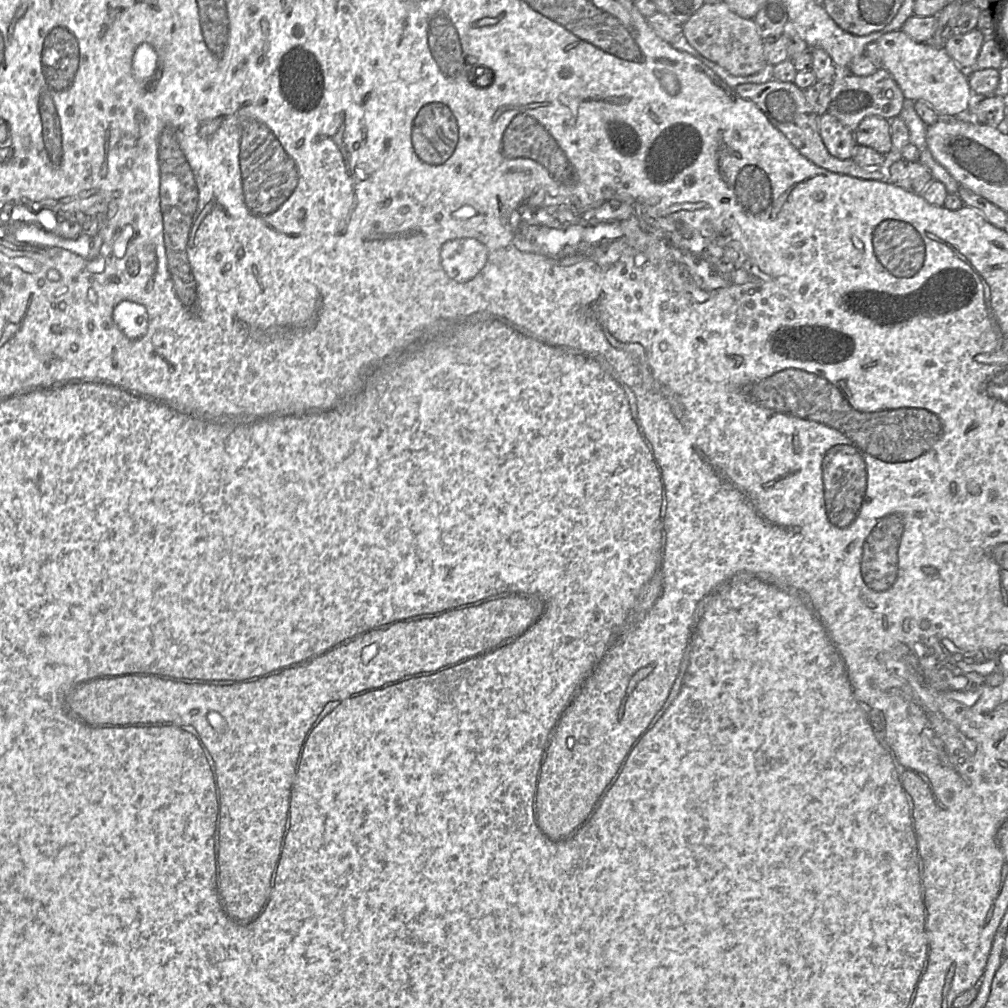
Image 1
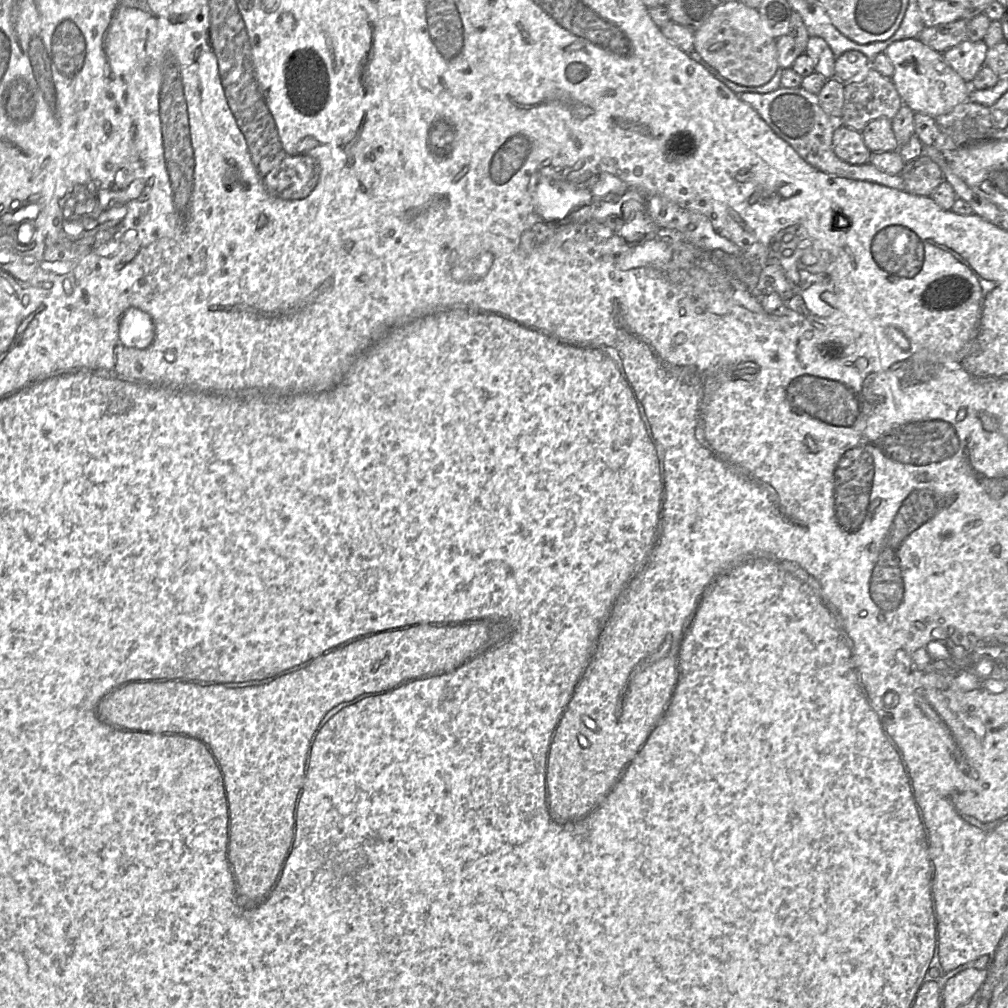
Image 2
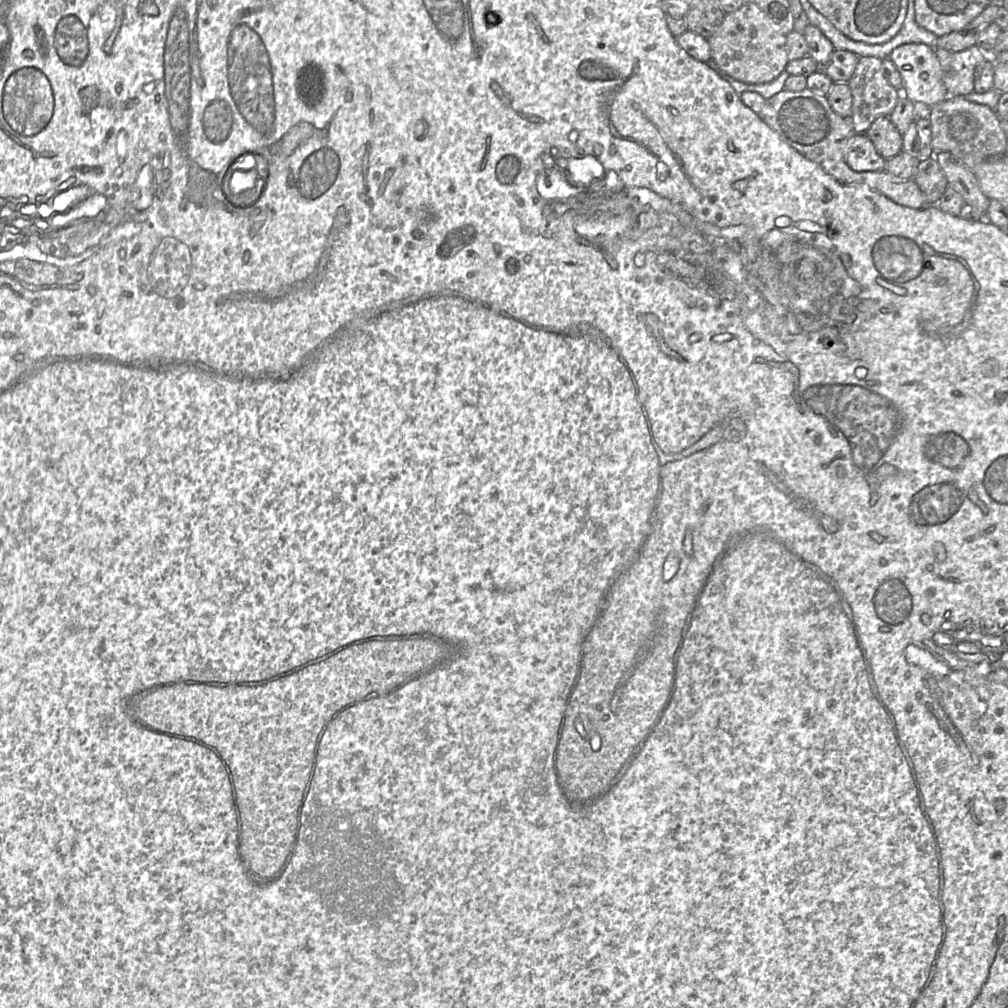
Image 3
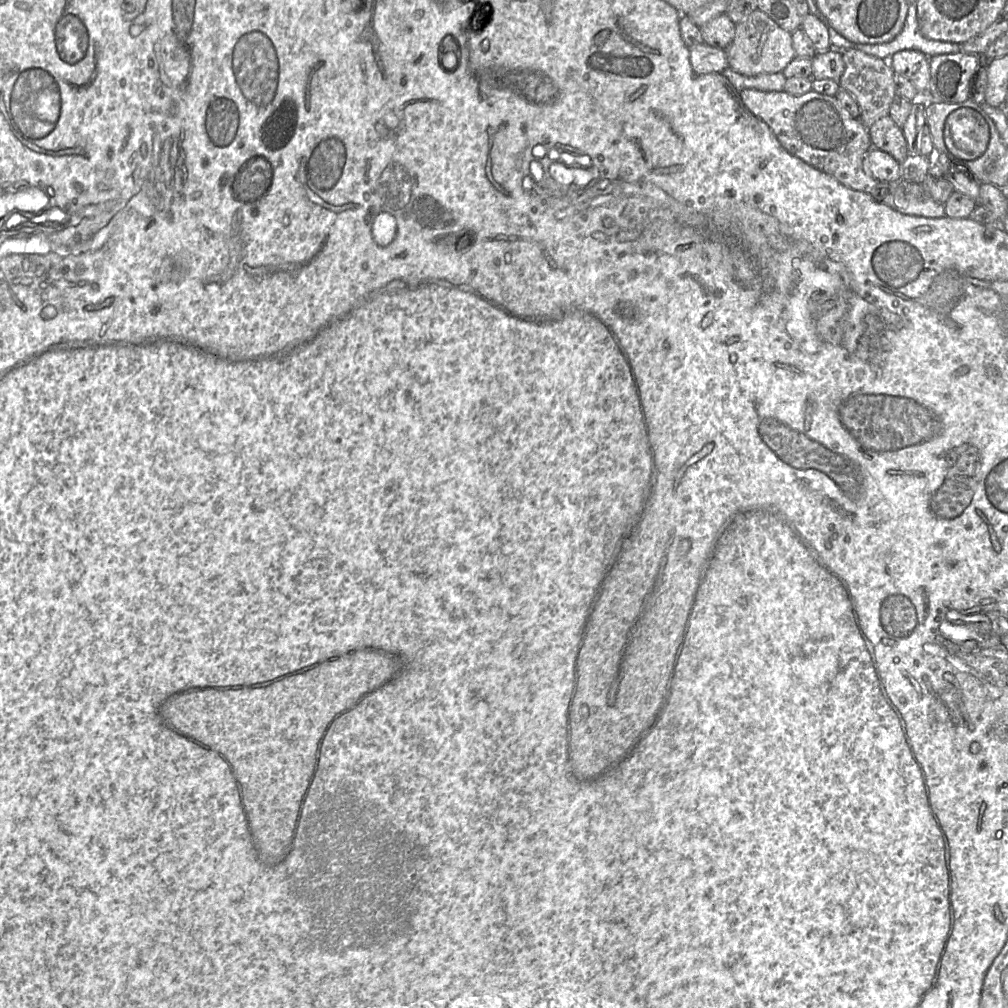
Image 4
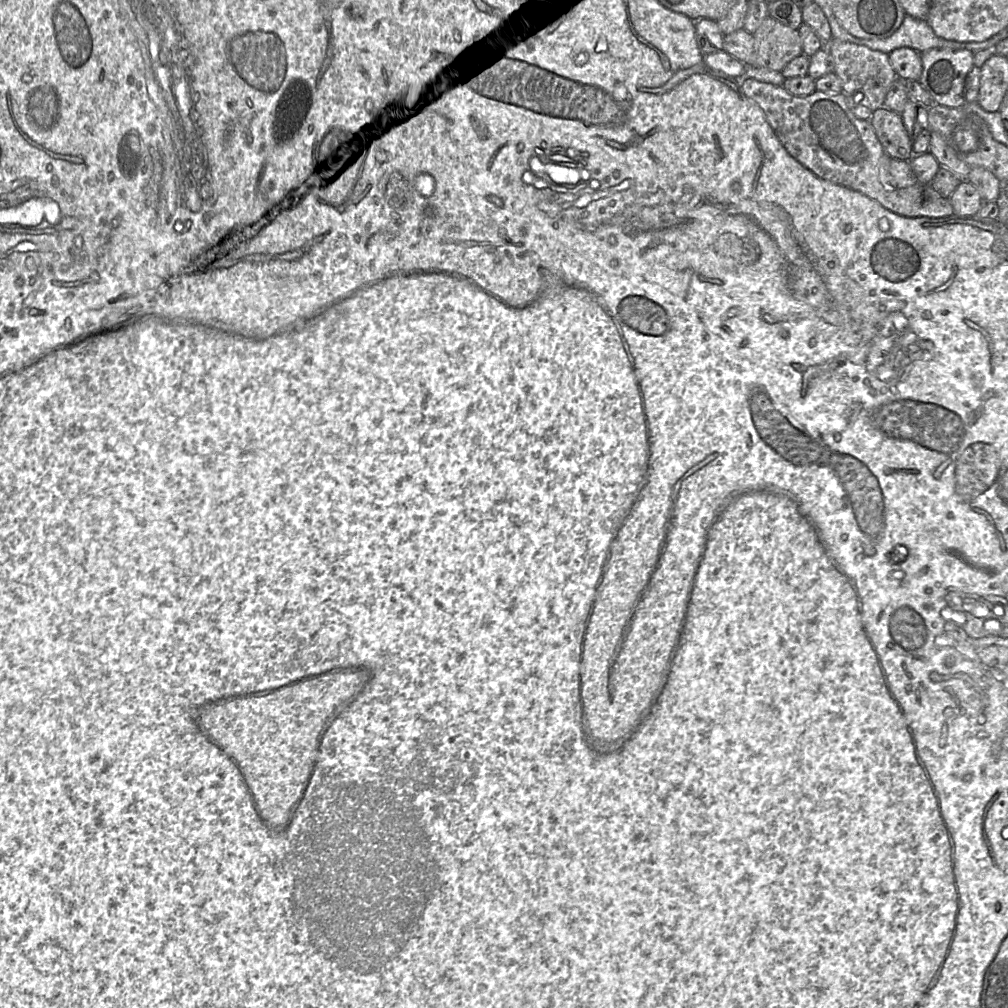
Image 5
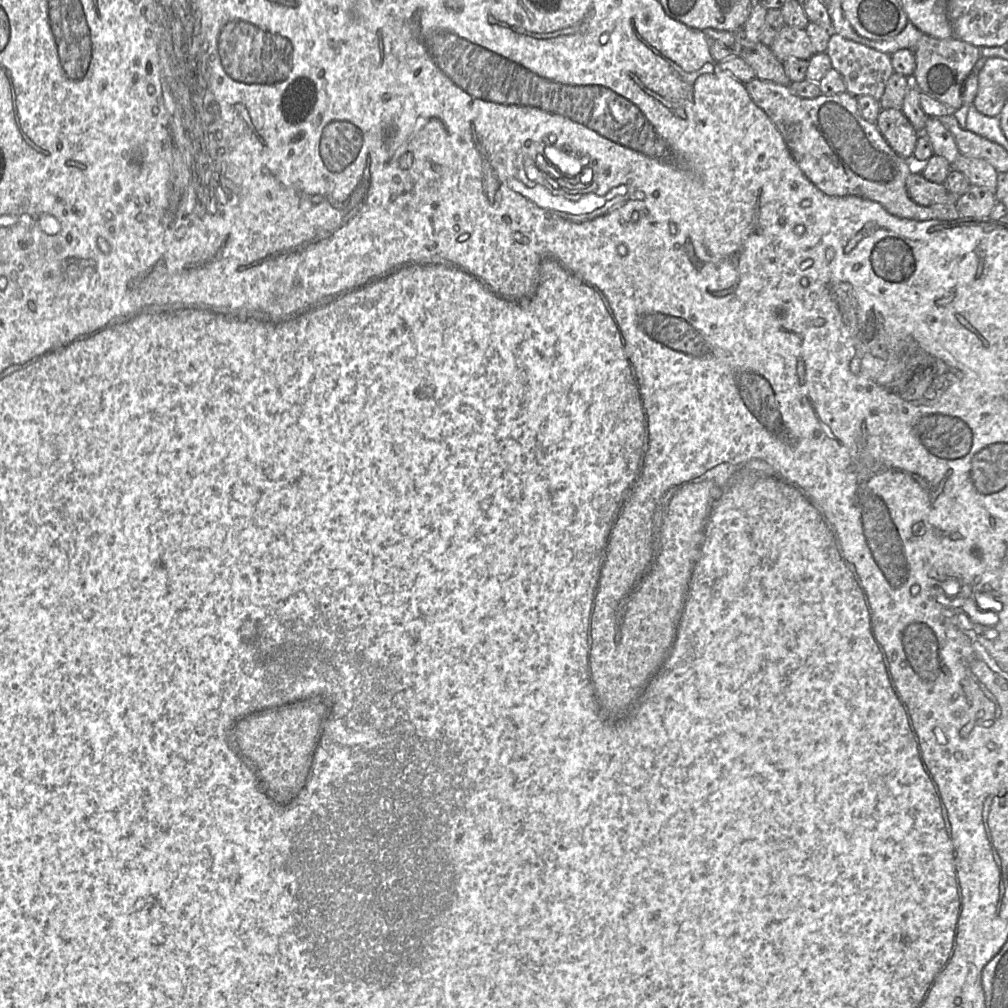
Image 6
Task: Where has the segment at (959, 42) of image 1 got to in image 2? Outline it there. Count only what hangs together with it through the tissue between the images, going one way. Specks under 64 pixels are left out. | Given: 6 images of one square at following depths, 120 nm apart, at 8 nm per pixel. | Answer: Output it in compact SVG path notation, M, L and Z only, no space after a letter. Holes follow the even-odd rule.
M965 40L943 52L943 57L948 65L970 84L985 64L987 50L988 47L983 40Z

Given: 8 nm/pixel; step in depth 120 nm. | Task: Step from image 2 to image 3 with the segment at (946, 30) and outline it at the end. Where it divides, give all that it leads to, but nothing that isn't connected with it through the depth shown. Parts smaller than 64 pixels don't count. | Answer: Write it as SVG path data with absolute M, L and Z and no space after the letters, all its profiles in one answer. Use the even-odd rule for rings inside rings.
M987 5L986 8L963 29L939 36L936 48L960 52L976 45L980 33L994 23L999 6Z

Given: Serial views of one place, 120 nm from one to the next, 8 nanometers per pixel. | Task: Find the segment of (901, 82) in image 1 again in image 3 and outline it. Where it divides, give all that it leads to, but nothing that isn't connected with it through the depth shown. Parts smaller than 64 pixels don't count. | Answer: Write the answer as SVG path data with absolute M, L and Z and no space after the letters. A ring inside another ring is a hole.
M923 43L904 44L895 48L888 58L901 75L902 94L913 103L931 107L950 96L942 80L942 69L935 48Z

